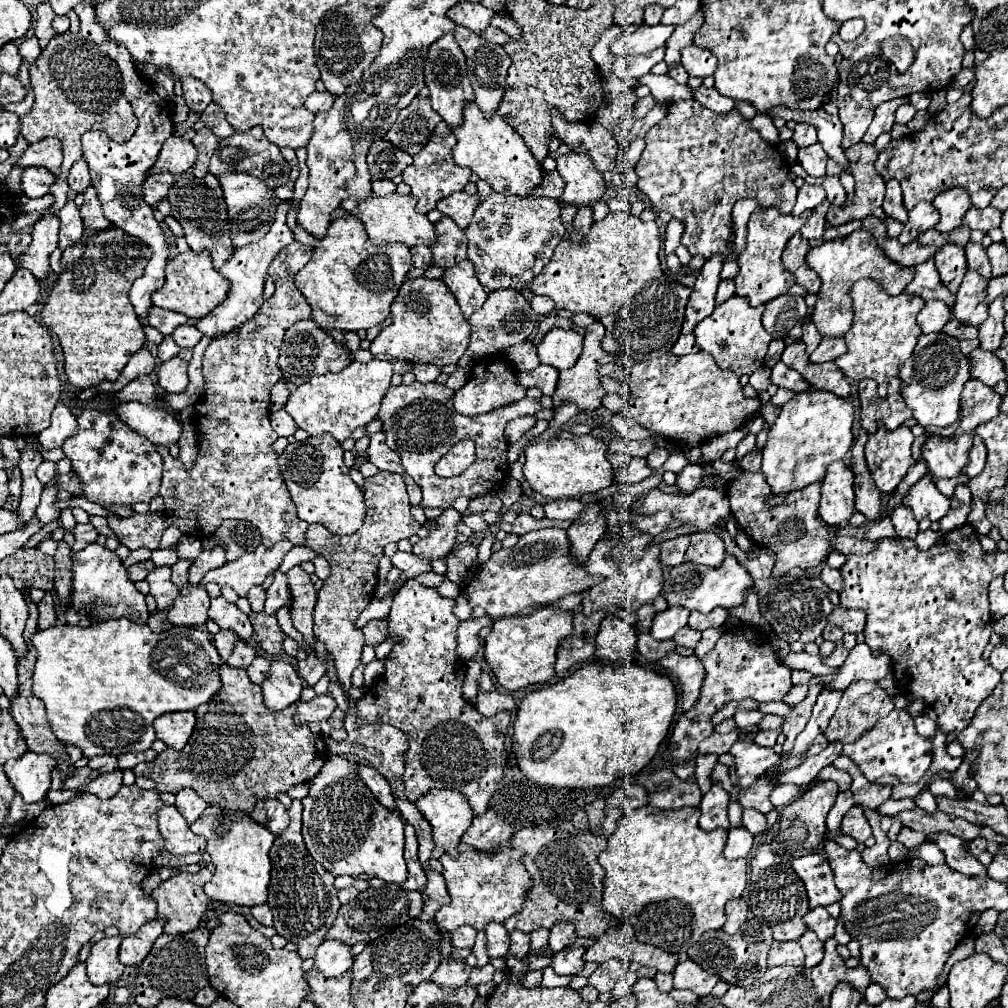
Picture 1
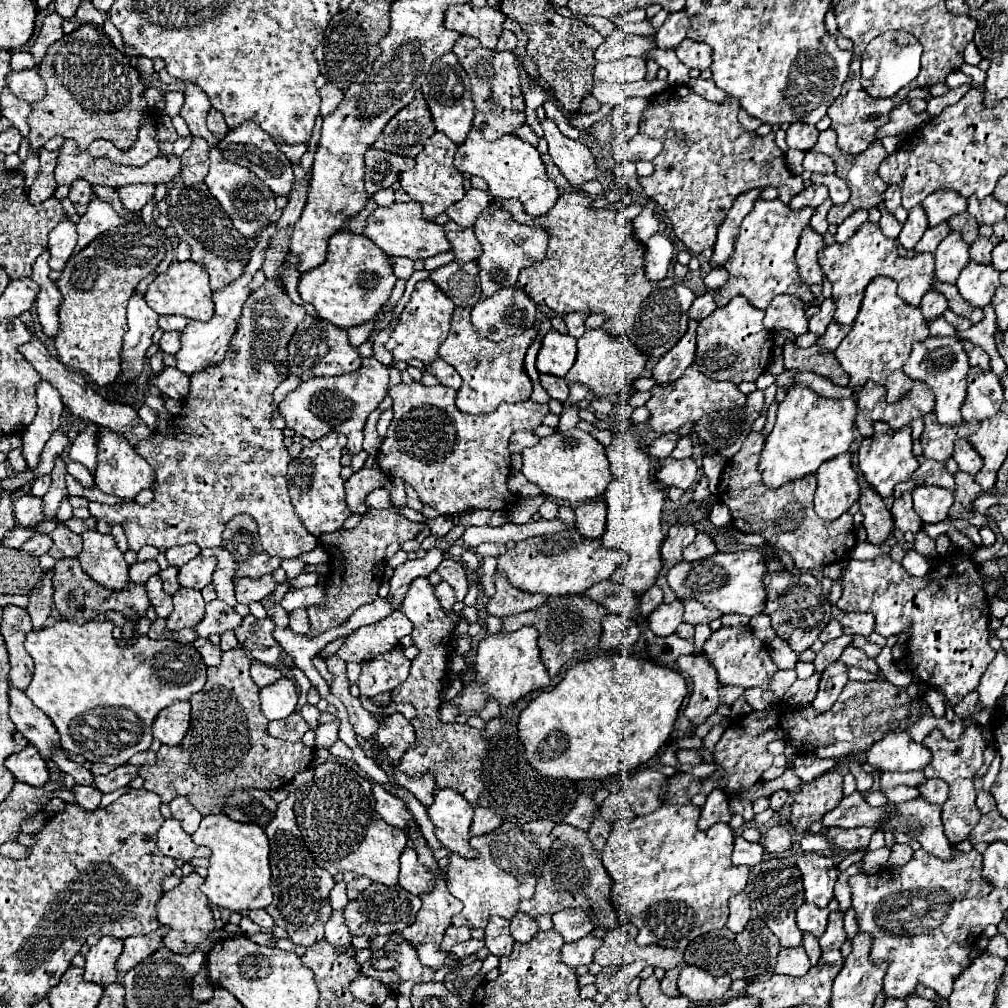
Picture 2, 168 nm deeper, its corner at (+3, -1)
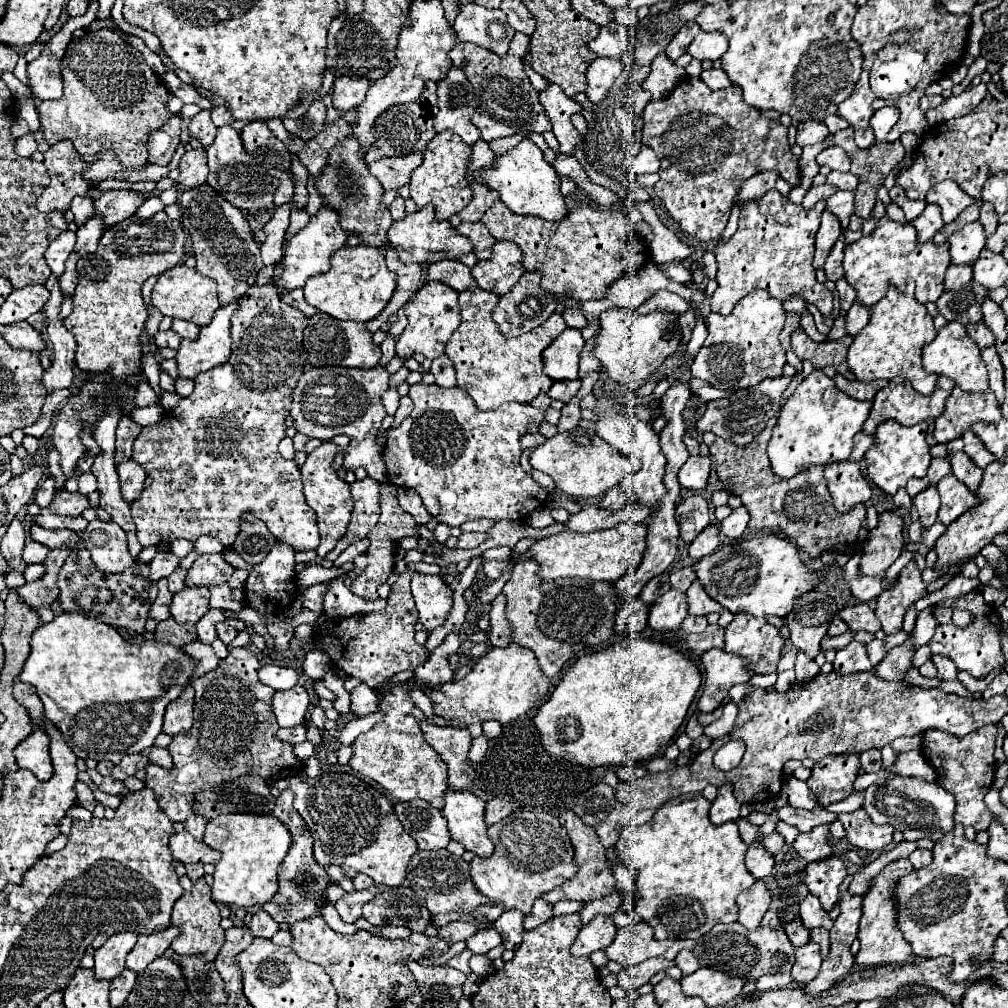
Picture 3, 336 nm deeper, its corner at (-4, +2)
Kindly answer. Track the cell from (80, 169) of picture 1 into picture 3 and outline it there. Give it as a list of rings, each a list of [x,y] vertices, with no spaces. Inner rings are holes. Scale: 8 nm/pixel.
[[[74,197],[70,211],[74,213],[74,223],[82,227],[94,213],[92,213],[92,199],[90,197]]]

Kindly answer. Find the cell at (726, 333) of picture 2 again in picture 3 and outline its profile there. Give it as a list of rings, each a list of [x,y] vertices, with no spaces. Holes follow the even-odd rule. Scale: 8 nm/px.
[[[752,291],[742,297],[730,315],[710,313],[706,317],[708,337],[690,365],[692,377],[706,379],[720,391],[748,389],[764,379],[780,377],[786,365],[786,353],[778,341],[784,319],[786,313],[782,303],[768,297],[764,291]]]

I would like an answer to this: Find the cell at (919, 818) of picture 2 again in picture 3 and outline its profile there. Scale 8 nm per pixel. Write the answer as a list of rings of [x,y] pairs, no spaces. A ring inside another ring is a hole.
[[[890,775],[874,785],[870,785],[864,791],[864,809],[872,817],[876,825],[892,825],[896,831],[904,833],[906,841],[918,841],[918,839],[934,839],[942,837],[954,827],[952,821],[952,809],[954,809],[954,797],[952,793],[944,793],[940,785],[928,783],[918,777],[900,777]]]

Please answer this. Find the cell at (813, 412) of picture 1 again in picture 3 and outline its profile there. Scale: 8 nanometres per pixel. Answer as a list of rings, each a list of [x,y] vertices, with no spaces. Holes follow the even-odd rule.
[[[814,369],[778,413],[778,423],[768,443],[768,457],[774,473],[788,479],[812,465],[828,465],[848,459],[854,449],[852,439],[862,429],[870,409],[872,401],[848,397],[824,371]]]

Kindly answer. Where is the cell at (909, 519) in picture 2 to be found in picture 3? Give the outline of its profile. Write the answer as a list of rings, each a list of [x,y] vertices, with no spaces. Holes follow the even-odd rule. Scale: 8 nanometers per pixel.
[[[928,485],[924,491],[920,491],[914,499],[912,499],[914,507],[918,507],[920,511],[920,521],[924,523],[924,527],[930,527],[932,523],[936,523],[936,515],[940,509],[940,495],[936,491],[936,485]]]

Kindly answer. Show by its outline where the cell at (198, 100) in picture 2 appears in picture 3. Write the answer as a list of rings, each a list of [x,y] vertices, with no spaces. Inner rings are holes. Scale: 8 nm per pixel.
[[[200,111],[196,117],[192,117],[190,123],[190,137],[198,139],[204,147],[212,145],[214,137],[216,137],[216,125],[210,119],[210,111]]]

